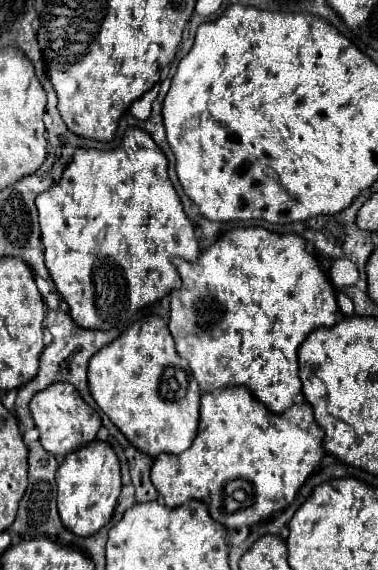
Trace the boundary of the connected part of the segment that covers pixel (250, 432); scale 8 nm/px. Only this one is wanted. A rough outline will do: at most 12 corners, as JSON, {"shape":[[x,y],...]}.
{"shape":[[201,395],[181,455],[151,481],[223,527],[291,505],[325,455],[309,403]]}

